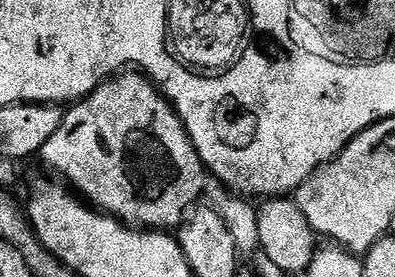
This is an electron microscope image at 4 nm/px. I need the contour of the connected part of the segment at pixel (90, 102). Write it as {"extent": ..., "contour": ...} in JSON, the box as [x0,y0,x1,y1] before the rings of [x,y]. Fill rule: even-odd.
{"extent":[39,72,207,231],"contour":[[[118,72],[80,102],[72,103],[64,111],[59,128],[55,128],[55,136],[43,144],[39,158],[86,203],[134,228],[172,231],[180,227],[205,193],[207,171],[181,117],[161,87],[141,72]]]}

